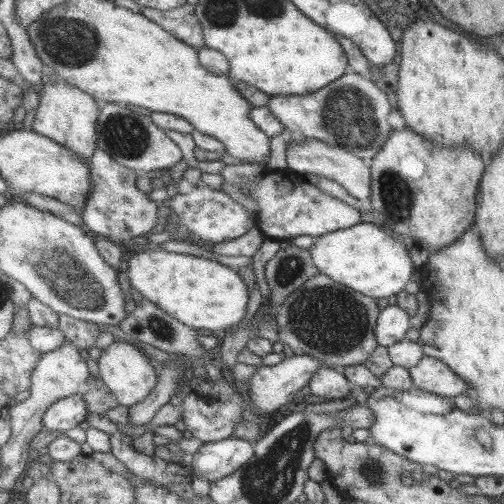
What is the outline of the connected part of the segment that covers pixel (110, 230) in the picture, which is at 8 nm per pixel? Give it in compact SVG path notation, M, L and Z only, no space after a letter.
M98 149L91 159L92 189L88 201L81 212L87 230L98 236L109 238L125 246L130 246L134 236L143 236L151 232L159 222L159 203L150 193L145 194L137 186L137 172L117 162L111 153Z

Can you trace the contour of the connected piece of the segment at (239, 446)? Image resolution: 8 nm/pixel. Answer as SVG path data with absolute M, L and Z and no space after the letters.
M234 436L205 443L192 457L191 471L209 482L218 482L236 473L255 455L255 444Z

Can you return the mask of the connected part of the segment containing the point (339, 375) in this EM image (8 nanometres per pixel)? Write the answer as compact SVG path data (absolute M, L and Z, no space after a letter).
M319 368L319 372L310 381L308 391L317 397L338 400L342 404L353 387L341 369Z

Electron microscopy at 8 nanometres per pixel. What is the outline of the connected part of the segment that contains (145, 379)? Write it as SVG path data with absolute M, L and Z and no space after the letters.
M117 339L101 350L101 356L98 360L100 375L103 378L103 382L105 382L105 386L117 396L121 406L130 407L139 404L139 402L144 402L145 398L155 390L159 380L157 378L157 370L153 368L149 357L139 346Z

